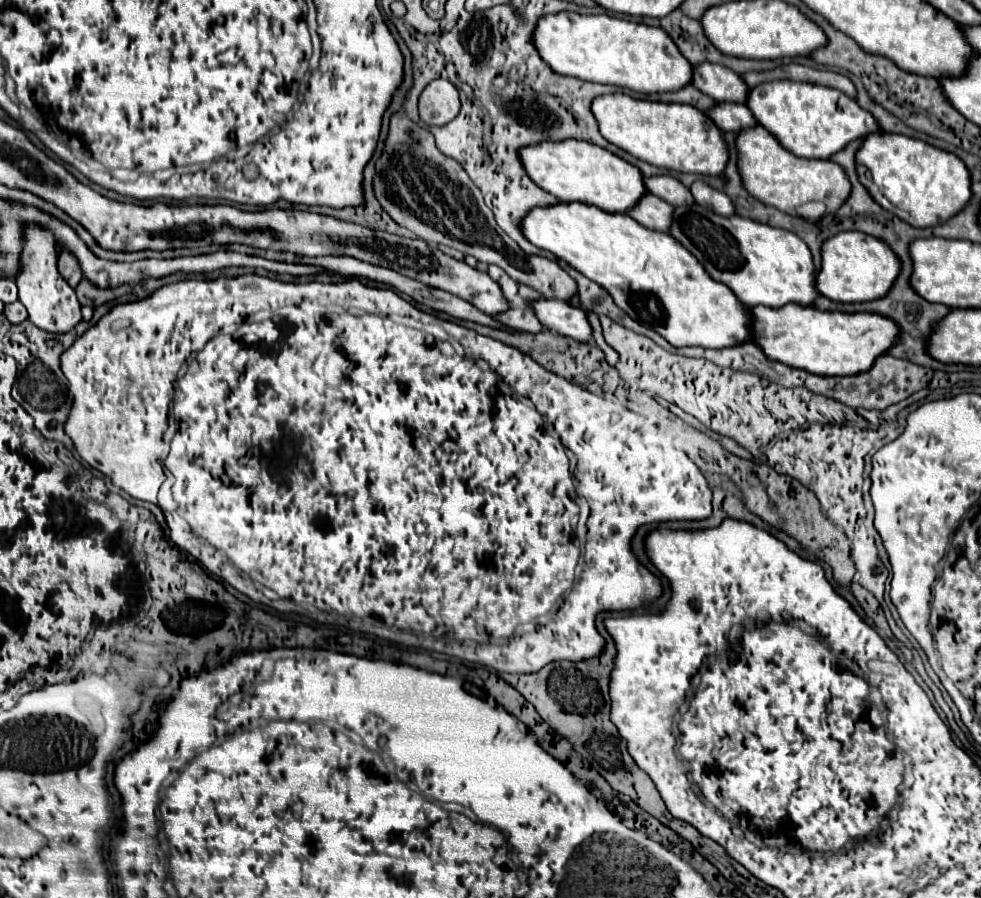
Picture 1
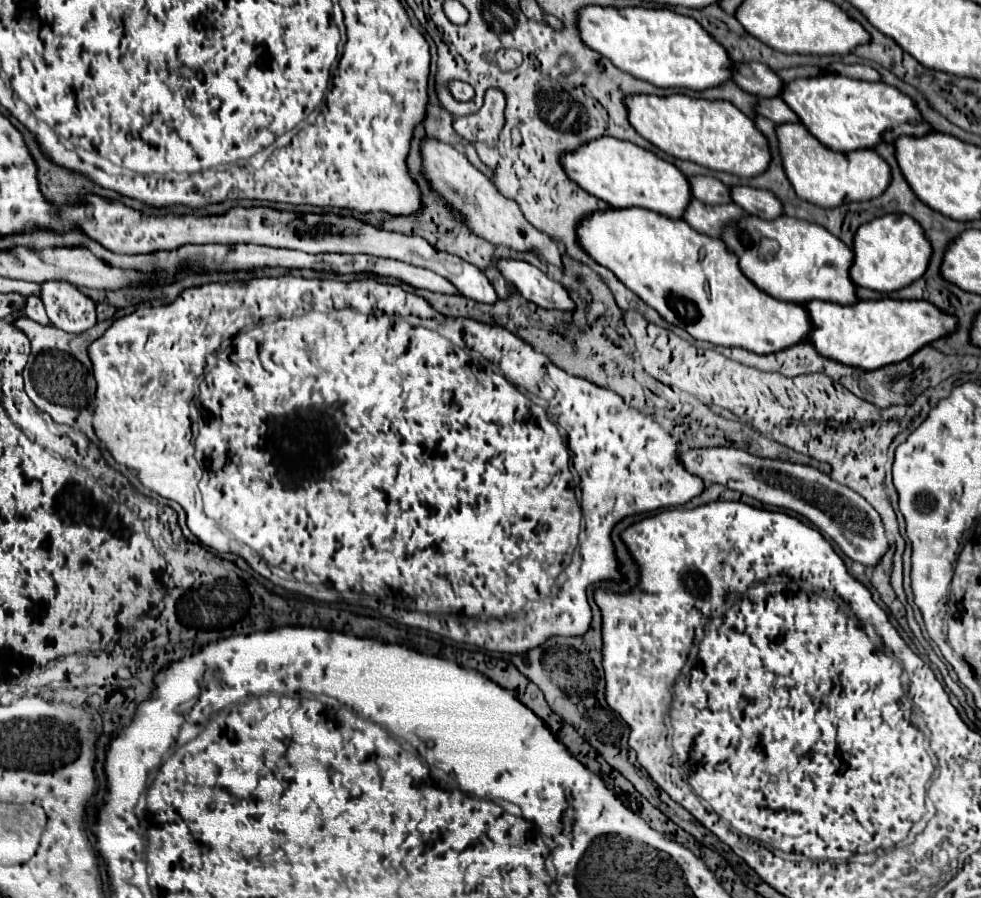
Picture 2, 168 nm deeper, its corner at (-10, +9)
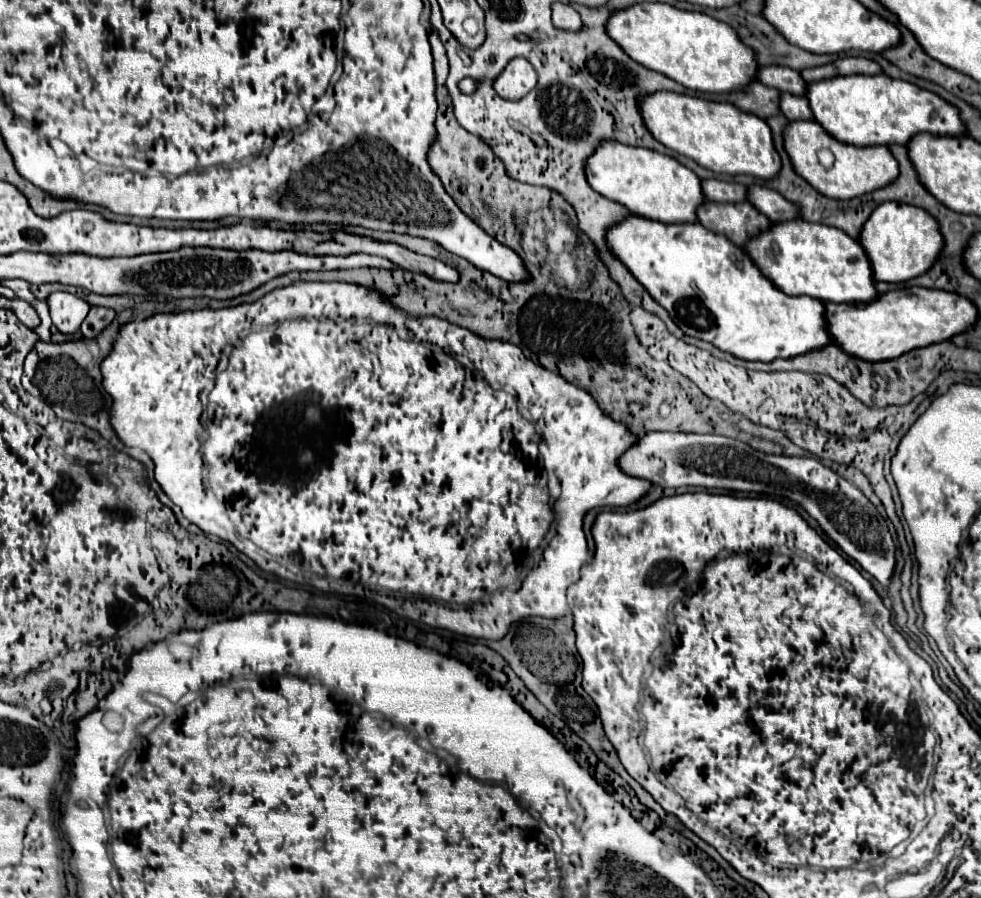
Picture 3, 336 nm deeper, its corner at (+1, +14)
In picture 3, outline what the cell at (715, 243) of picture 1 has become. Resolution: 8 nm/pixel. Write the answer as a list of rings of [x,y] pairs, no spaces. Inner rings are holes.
[[[801,221],[775,223],[769,231],[753,237],[745,251],[757,267],[789,295],[817,297],[829,303],[863,303],[877,297],[875,277],[861,243],[837,227]]]

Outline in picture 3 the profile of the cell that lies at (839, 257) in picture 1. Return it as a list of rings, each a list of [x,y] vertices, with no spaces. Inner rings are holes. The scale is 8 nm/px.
[[[883,203],[863,225],[861,243],[871,259],[875,279],[899,283],[929,271],[939,259],[945,239],[939,231],[937,219],[933,219],[933,215],[929,215],[925,209],[907,203]]]

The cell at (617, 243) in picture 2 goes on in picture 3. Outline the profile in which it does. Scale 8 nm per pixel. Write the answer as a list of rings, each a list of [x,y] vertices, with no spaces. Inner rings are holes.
[[[629,217],[609,229],[607,233],[609,249],[625,263],[625,267],[645,285],[645,289],[659,301],[679,329],[701,341],[713,343],[717,349],[731,353],[735,357],[747,361],[765,361],[771,363],[775,359],[791,359],[811,351],[819,351],[833,343],[833,337],[827,329],[825,305],[813,297],[791,297],[779,291],[753,263],[753,259],[731,243],[725,235],[713,233],[701,223],[685,223],[685,225],[665,225],[659,221],[651,221],[645,217]]]

